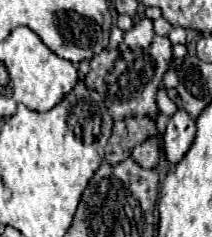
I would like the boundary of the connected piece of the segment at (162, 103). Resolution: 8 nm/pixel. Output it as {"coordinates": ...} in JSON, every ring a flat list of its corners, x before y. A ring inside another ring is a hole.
{"coordinates":[[158,86,156,100,158,100,158,108,160,108,160,112,164,112,164,114,168,114,168,116,172,116,172,114,176,112,176,104,168,98,168,94,166,94,166,88,164,88,164,86]]}

